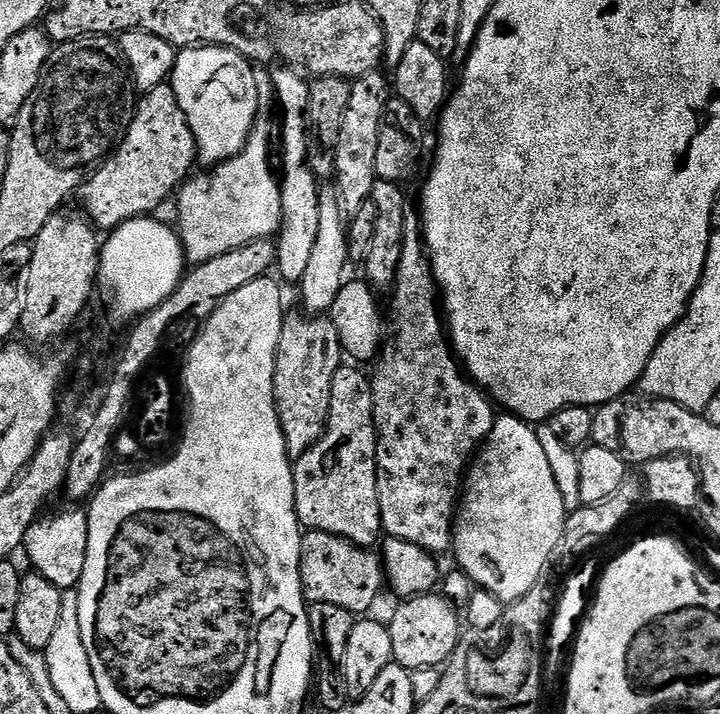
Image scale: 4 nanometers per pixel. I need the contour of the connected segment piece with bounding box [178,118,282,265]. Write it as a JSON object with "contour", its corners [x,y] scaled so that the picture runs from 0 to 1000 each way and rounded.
{"contour":[[[361,165],[344,186],[344,197],[331,221],[296,234],[290,246],[268,245],[249,265],[247,325],[258,343],[260,363],[268,371],[286,367],[303,356],[314,356],[314,350],[325,350],[329,345],[342,345],[342,339],[369,336],[388,326],[392,277],[385,242],[361,230],[350,230],[356,218],[367,218],[371,213],[372,174]]]}

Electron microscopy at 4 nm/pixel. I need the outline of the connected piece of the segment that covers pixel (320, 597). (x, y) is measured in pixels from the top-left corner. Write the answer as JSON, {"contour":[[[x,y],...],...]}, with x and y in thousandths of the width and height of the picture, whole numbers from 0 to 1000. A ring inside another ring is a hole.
{"contour":[[[439,754],[444,756],[424,755],[419,762],[419,772],[417,776],[417,810],[422,814],[422,828],[426,839],[433,846],[468,846],[481,854],[486,854],[490,860],[499,859],[500,839],[507,835],[508,839],[517,840],[522,835],[522,829],[517,822],[535,822],[536,811],[535,803],[521,796],[525,796],[525,784],[517,779],[511,779],[506,784],[506,818],[511,825],[504,829],[500,825],[500,812],[494,808],[494,777],[497,769],[493,762],[483,756],[474,756],[471,754],[460,758],[461,768],[467,773],[472,773],[472,801],[467,797],[467,784],[458,775],[450,773],[456,768],[457,758],[450,754]],[[444,773],[444,775],[443,775]],[[472,807],[472,812],[471,812]]]}

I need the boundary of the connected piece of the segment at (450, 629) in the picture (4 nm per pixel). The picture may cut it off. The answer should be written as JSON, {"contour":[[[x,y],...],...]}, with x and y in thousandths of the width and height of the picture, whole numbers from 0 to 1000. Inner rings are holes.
{"contour":[[[614,832],[569,835],[553,846],[544,868],[538,870],[542,899],[547,899],[546,926],[568,938],[621,931],[642,889],[642,863],[635,847],[626,846]]]}

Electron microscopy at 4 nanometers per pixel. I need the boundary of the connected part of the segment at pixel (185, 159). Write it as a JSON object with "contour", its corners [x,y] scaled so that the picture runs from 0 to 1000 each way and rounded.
{"contour":[[[221,118],[199,130],[186,171],[165,207],[117,254],[115,296],[139,322],[154,322],[176,308],[215,298],[215,291],[231,284],[233,273],[263,251],[267,228],[274,224],[272,195],[239,119]]]}

